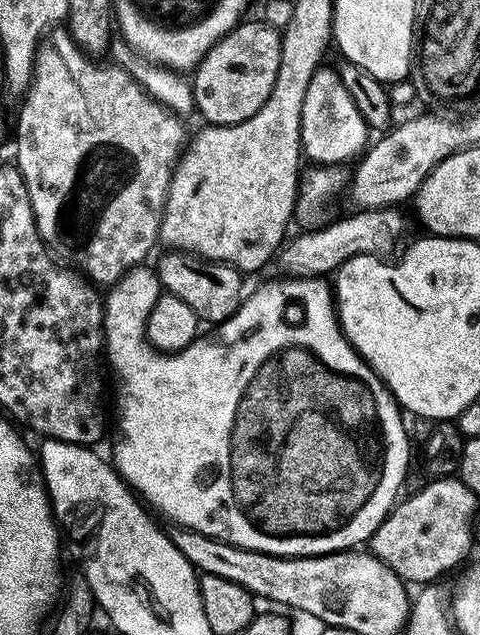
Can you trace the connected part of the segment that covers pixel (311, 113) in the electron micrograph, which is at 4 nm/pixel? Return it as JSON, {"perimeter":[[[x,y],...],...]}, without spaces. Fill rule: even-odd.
{"perimeter":[[[322,67],[311,75],[311,83],[307,83],[307,95],[303,95],[303,111],[301,112],[301,151],[306,158],[318,166],[344,166],[345,161],[352,162],[364,154],[371,141],[369,125],[359,115],[359,107],[355,107],[355,99],[347,95],[347,87],[339,79],[336,68]]]}

